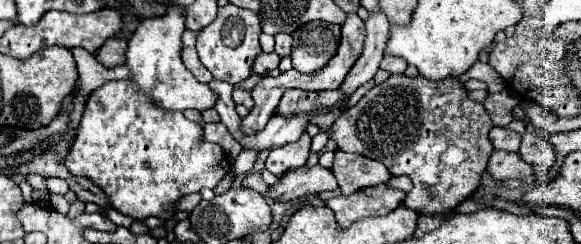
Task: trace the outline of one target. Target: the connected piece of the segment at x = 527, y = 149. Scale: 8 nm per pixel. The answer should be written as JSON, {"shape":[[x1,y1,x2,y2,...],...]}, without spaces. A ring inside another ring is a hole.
{"shape":[[522,134,522,142,520,142,520,150,518,154,522,156,524,162,528,164,542,164,546,168,550,168,556,160,554,148,548,144,546,138,536,136,536,134]]}

